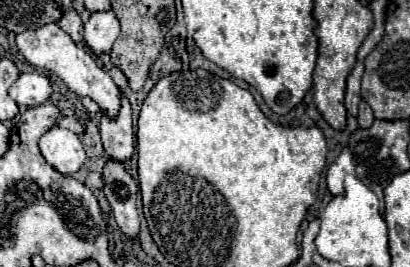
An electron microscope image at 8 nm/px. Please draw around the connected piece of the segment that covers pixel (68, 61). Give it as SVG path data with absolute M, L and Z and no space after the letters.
M51 23L51 25L43 25L39 29L33 31L23 31L17 35L17 47L21 51L21 55L35 67L43 67L55 75L59 75L67 87L77 93L77 95L87 95L93 101L99 103L101 111L107 113L109 117L115 117L119 111L119 89L115 85L115 81L109 77L109 73L105 69L101 69L95 59L87 53L87 49L77 47L69 37L61 37L59 39L59 25Z

